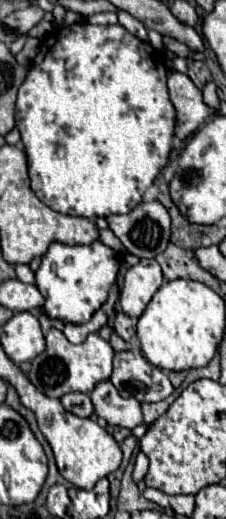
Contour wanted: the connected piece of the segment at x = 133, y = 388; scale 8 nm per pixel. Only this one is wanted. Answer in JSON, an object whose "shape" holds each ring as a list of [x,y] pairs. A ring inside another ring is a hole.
{"shape":[[[140,351],[116,353],[110,381],[122,397],[134,397],[140,403],[162,401],[172,393],[166,373],[148,363]]]}

